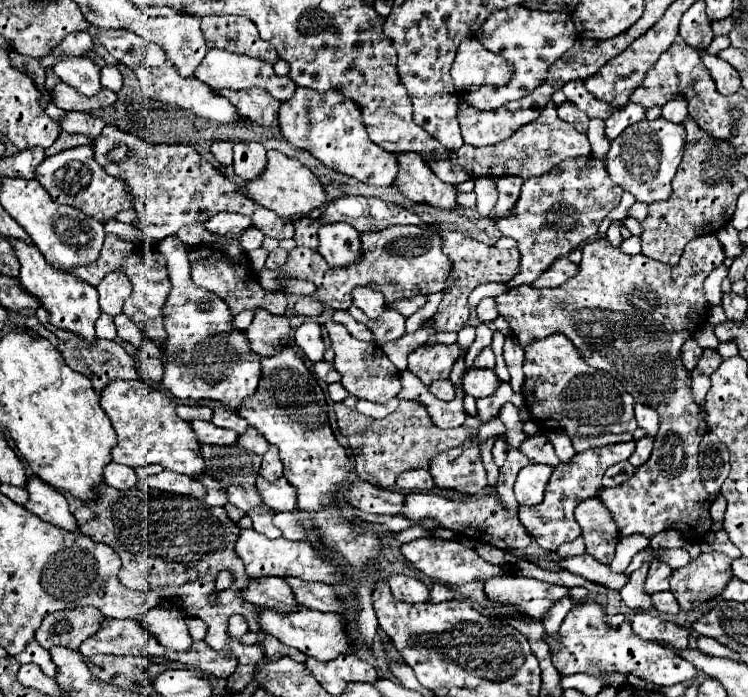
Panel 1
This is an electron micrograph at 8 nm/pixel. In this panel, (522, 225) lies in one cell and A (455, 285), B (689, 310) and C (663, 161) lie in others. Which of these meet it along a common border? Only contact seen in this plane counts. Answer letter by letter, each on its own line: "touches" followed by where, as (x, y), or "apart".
A: touches (519, 264)
B: touches (520, 285)
C: touches (611, 178)

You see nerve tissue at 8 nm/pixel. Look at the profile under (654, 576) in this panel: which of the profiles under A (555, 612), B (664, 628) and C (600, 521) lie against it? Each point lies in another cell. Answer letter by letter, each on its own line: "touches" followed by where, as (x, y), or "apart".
A: apart
B: apart
C: apart

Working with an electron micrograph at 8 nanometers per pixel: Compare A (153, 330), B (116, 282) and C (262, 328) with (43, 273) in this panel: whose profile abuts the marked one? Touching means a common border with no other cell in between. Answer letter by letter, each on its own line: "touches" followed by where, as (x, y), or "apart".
A: touches (80, 279)
B: touches (98, 299)
C: apart

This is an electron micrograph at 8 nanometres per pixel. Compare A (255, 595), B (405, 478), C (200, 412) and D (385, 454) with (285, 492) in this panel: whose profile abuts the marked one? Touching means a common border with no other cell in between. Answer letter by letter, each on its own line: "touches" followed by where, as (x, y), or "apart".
A: apart
B: apart
C: apart
D: apart

